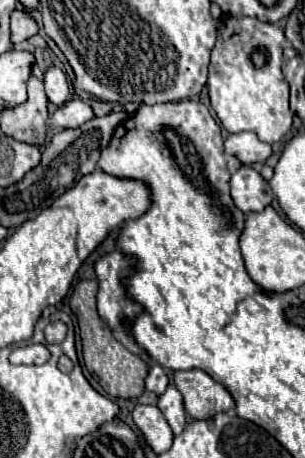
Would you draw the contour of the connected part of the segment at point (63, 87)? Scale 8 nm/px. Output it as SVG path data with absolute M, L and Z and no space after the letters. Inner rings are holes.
M52 66L44 74L44 86L46 86L46 96L54 106L62 106L68 100L70 88L68 88L68 82L66 82L66 74L60 68Z

